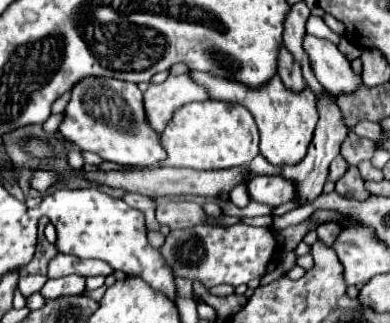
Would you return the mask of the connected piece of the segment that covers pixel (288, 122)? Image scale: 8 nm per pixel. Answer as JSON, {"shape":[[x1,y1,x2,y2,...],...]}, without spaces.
{"shape":[[189,71,189,75,197,85,205,87,205,91,209,93,209,99,239,103,253,113,259,127,259,137,261,137,259,151,271,165,277,165,277,167,293,165,305,157,307,145,313,139,313,129,319,119,317,95,307,85,303,91,293,91,283,85,279,75,273,75,269,83,261,87,247,87,239,81,229,81,215,73,203,73,203,71]]}

